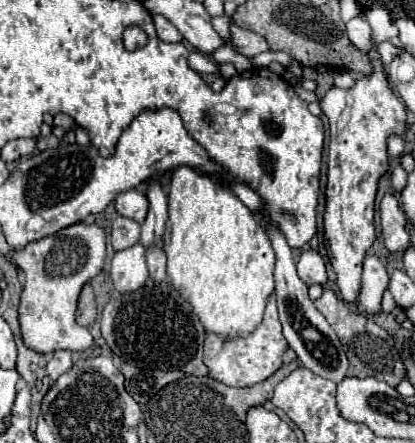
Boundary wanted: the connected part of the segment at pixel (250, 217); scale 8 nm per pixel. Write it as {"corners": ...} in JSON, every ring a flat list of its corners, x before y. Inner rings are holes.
{"corners":[[177,167,169,183,169,221,163,235,163,249,167,253,167,275,173,287,191,303,205,331,217,333,219,337,245,337,257,329,263,319,267,297,273,293,275,253,259,219,231,189,191,167]]}

